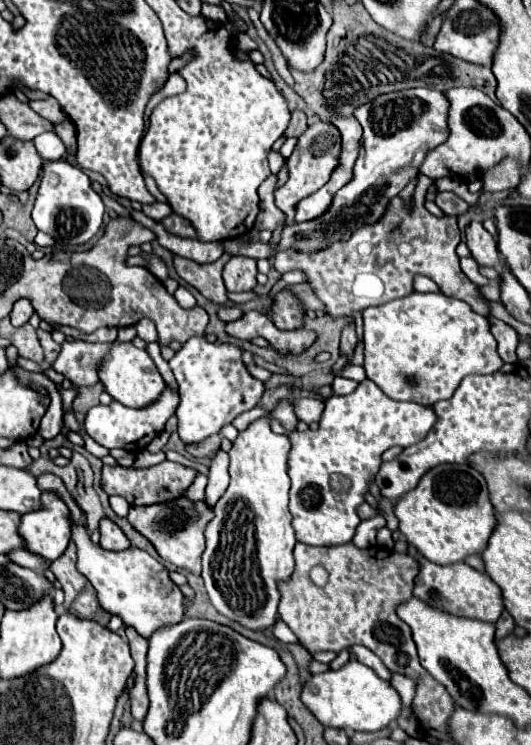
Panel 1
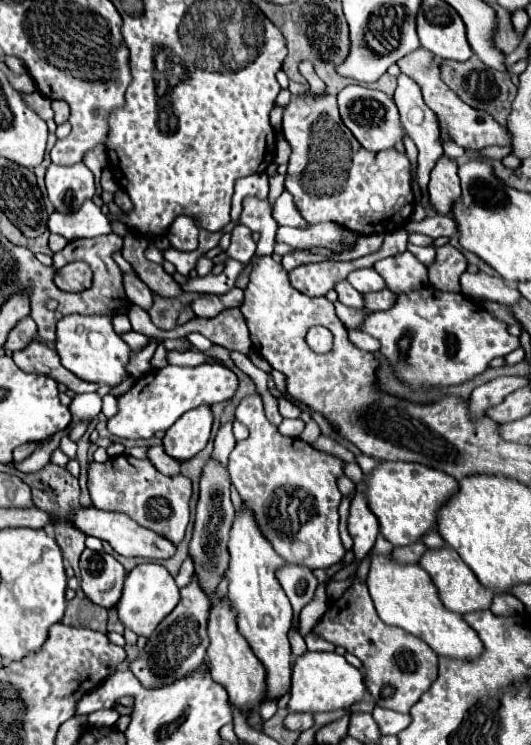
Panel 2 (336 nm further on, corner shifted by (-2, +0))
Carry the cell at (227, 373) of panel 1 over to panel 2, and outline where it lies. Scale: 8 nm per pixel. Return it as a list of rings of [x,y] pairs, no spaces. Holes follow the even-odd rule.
[[[207,405],[193,409],[191,413],[185,413],[165,433],[163,437],[165,453],[179,463],[189,461],[207,445],[211,425],[213,425],[213,415],[211,415],[211,407]]]

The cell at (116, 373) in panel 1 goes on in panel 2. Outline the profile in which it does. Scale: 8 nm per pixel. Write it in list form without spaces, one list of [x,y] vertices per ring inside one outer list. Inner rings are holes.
[[[113,313],[111,315],[67,315],[57,323],[57,339],[55,339],[55,349],[61,357],[61,365],[75,373],[83,381],[91,383],[101,383],[115,387],[123,379],[127,379],[127,363],[131,357],[129,345],[115,333],[113,329]]]

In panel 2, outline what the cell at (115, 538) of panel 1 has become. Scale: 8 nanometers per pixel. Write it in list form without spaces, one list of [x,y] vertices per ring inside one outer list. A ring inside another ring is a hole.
[[[85,549],[81,555],[81,589],[85,597],[105,609],[111,609],[119,603],[123,593],[125,569],[123,565],[107,555]]]

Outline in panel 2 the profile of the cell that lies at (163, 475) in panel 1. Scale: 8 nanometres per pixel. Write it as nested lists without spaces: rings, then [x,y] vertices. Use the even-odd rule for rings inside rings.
[[[119,455],[105,463],[89,463],[87,487],[95,507],[125,513],[141,527],[167,537],[173,545],[177,545],[183,539],[189,523],[191,499],[191,481],[187,477],[163,477],[159,471],[153,469],[153,465],[147,459]]]

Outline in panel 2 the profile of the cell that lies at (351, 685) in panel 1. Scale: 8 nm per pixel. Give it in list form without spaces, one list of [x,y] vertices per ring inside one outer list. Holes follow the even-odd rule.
[[[305,651],[301,657],[295,657],[291,671],[291,699],[289,709],[295,713],[321,713],[347,709],[351,703],[359,701],[365,693],[363,675],[359,669],[349,665],[345,657],[337,653],[311,653]]]

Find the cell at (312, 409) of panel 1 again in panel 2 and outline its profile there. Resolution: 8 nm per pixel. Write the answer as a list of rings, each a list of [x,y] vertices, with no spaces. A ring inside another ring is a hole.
[[[279,399],[279,413],[283,415],[283,417],[289,417],[289,419],[295,419],[295,417],[299,417],[301,415],[301,411],[293,405],[293,403],[289,403],[287,399]]]

